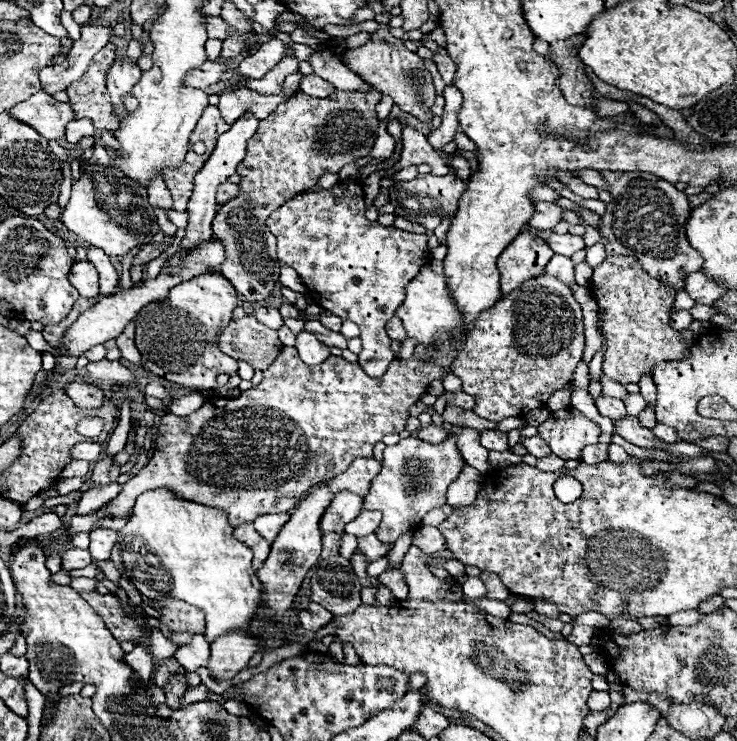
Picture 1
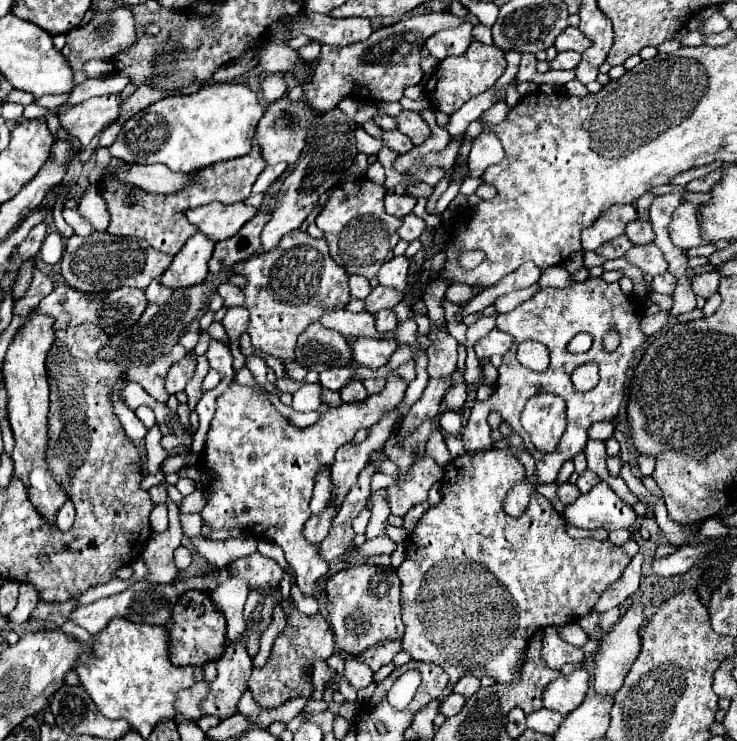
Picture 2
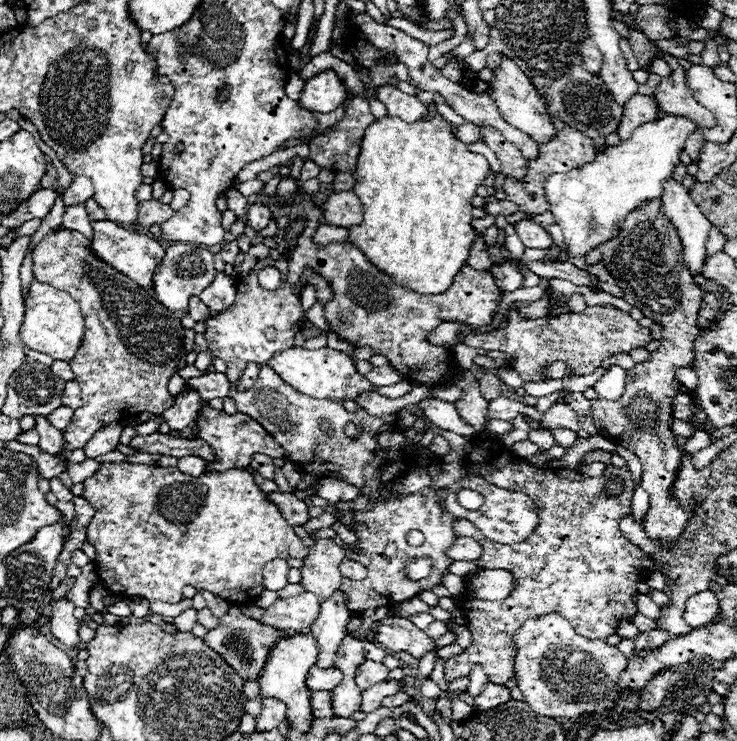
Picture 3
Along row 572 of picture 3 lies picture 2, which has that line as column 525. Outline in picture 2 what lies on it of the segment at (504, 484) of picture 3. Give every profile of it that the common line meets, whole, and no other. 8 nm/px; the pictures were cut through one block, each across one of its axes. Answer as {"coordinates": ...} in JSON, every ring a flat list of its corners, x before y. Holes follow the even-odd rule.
{"coordinates":[[484,450,484,452,466,452,462,456,452,458,448,462,448,466,444,468,444,478,442,478,442,488,440,488,442,500,436,506,426,510,426,514,418,520,416,528,412,530,412,534,408,534,408,538,406,538,406,560,396,570,398,578,402,582,402,618,404,618,404,626,406,626,406,632,404,632,404,638,402,638,402,646,414,660,434,662,434,664,442,666,444,672,450,676,450,682,458,682,466,674,474,674,478,678,492,676,498,682,514,680,514,676,516,676,514,668,520,664,520,660,522,660,522,656,526,652,528,640,534,636,534,632,538,632,540,628,546,628,550,624,552,626,564,626,564,624,576,622,578,618,588,614,594,608,594,604,598,602,600,594,610,584,614,584,622,576,624,568,630,564,630,556,622,548,614,546,612,542,598,542,598,540,590,540,590,538,584,538,584,540,570,538,566,534,566,520,562,518,562,514,558,514,552,508,552,504,542,494,534,494,532,496,528,510,520,518,506,516,504,510,502,510,506,492,516,482,524,480,524,478,526,478,524,466,518,462,518,458,512,452]]}

